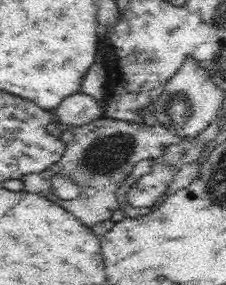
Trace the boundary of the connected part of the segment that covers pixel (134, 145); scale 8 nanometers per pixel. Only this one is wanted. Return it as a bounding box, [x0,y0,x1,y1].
[22,115,198,227]

